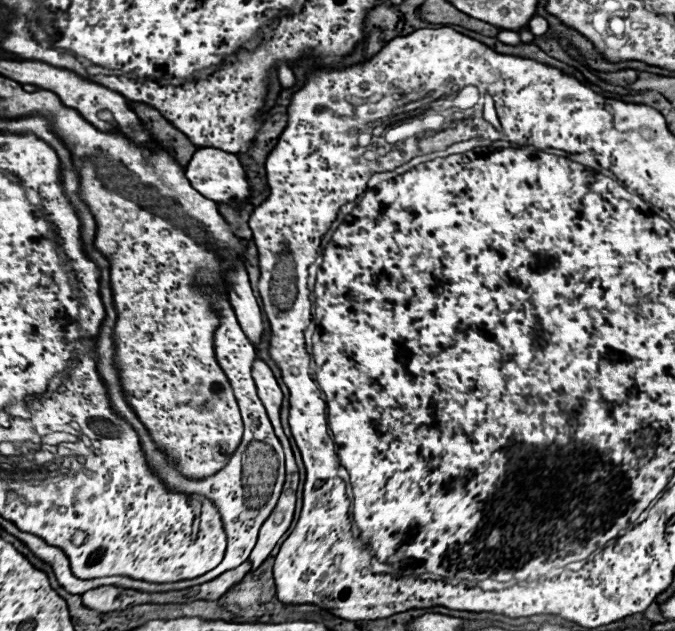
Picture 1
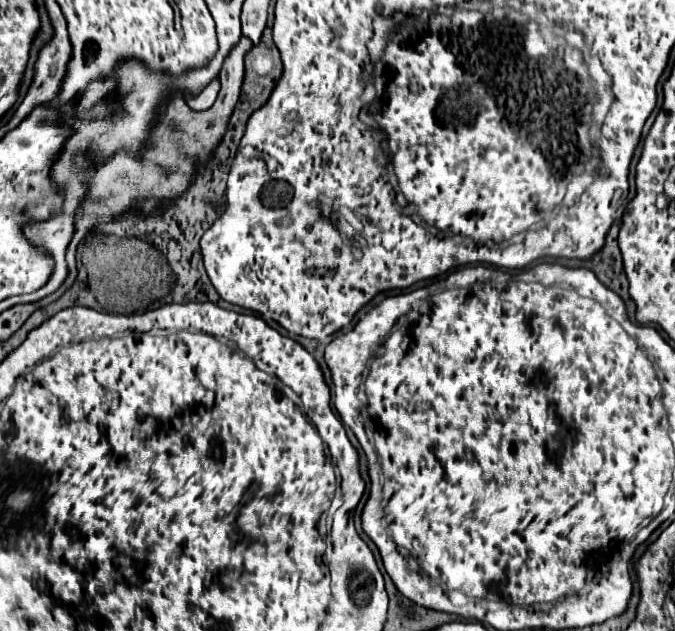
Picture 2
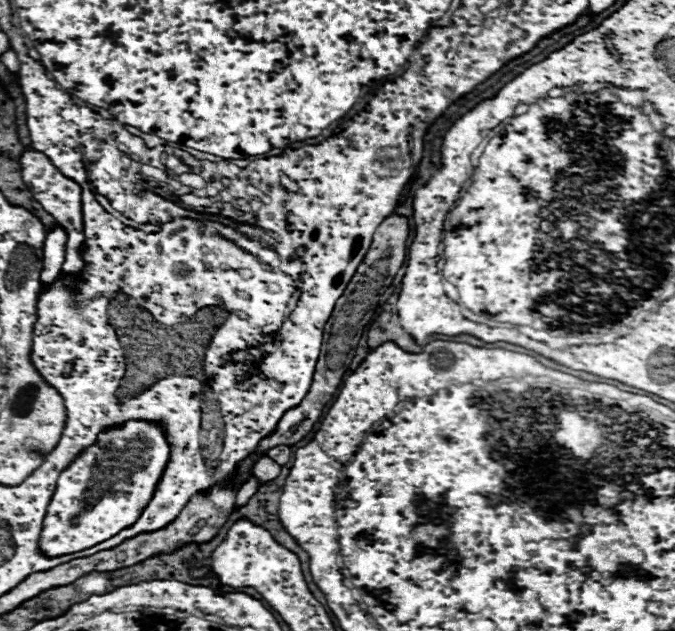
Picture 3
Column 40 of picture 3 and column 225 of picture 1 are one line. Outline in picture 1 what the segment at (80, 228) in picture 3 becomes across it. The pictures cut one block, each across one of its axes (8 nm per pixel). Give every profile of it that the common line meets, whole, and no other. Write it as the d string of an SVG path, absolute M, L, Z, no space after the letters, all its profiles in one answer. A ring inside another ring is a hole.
M200 148L190 164L186 166L186 178L192 182L192 186L214 200L216 204L226 204L230 208L238 208L238 204L244 204L250 198L250 186L246 180L246 172L240 164L240 160L234 154L222 152L218 148Z

